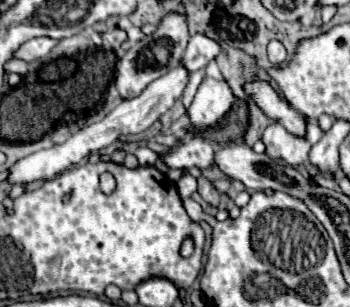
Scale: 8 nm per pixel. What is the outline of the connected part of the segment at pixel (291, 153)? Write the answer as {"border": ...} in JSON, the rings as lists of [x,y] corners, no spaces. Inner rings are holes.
{"border":[[[308,122],[304,136],[290,134],[282,124],[272,124],[264,130],[262,142],[266,144],[266,154],[274,160],[284,160],[290,166],[300,166],[308,162],[310,148],[320,140],[324,132],[320,126]]]}

